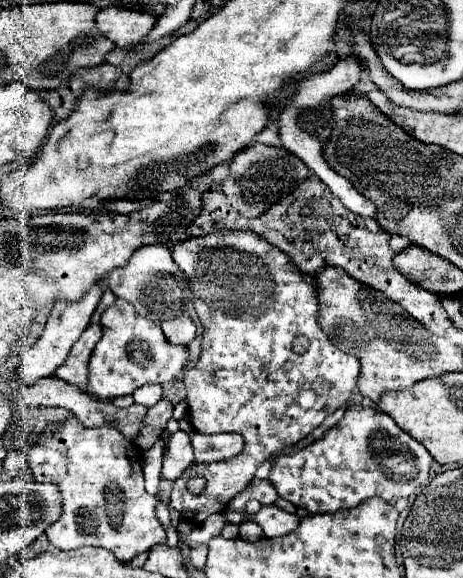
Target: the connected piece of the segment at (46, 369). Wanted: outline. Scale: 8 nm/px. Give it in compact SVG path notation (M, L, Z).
M103 279L97 281L89 291L87 291L87 297L83 297L83 301L73 301L71 305L67 305L67 301L57 301L47 317L47 323L45 323L45 329L41 333L41 337L35 341L35 345L31 349L25 351L25 359L19 367L19 377L29 385L29 383L35 383L37 379L43 379L43 377L51 377L53 371L65 361L69 349L73 347L73 343L81 337L81 333L85 331L85 327L89 325L89 319L93 315L93 311L97 309L99 305L99 299L103 295Z

